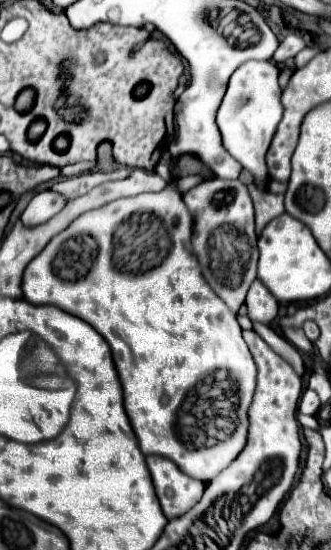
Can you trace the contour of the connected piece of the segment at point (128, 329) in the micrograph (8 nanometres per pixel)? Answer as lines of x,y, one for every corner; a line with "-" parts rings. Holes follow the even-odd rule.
171,172
171,180
167,182
167,186
161,190
161,192
153,192
153,194
139,194
139,196
131,196
131,198
119,198
119,200
113,200
101,208
95,208
95,210
89,210
89,212
83,212
79,218
73,220
71,226
67,226
63,232
59,232
45,248
39,256
35,256
25,272
23,272
23,284
21,284
21,290
23,290
23,298
31,304
53,304
53,306
59,306
61,310
85,320
87,324
91,324
105,340
107,344
111,346
111,354
113,354
113,362
115,362
115,368
117,368
117,374
119,374
119,380
121,380
121,386
123,386
123,396
125,396
125,412
131,420
131,426
137,434
137,440
139,440
139,448
141,452
147,456
147,454
159,454
159,456
165,456
169,460
173,460
185,474
197,478
197,480
203,480
203,482
209,482
213,480
223,468
227,468
235,458
237,454
243,450
245,442
247,442
247,408
251,404
251,398
253,398
253,392
255,392
255,362
253,362
253,356
241,336
241,326
235,318
235,314
227,308
227,304
209,288
209,284
203,280
203,274
201,274
201,268
199,268
199,262
197,262
197,256
191,248
191,214
183,202
183,196
181,192
177,190
177,178
173,176
-
219,368
225,368
227,372
231,372
233,380
237,382
237,392
239,392
239,408
237,408
237,416
239,416
239,424
235,428
235,432
225,440
225,442
217,442
215,446
209,446
209,448
199,448
199,450
191,450
187,448
187,444
183,444
179,440
179,436
175,436
175,412
179,410
179,404
185,396
185,392
191,390
191,386
195,386
199,380
203,380
203,376
209,376
211,372
219,370

